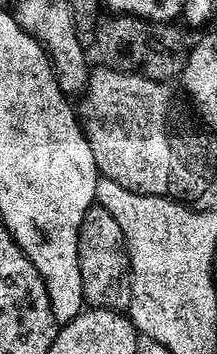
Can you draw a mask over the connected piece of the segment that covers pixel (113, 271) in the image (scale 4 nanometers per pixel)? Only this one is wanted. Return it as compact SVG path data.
M101 214L101 218L93 217L84 222L80 229L78 264L82 276L84 305L94 310L124 312L132 305L132 261L128 258L124 230L111 214Z

